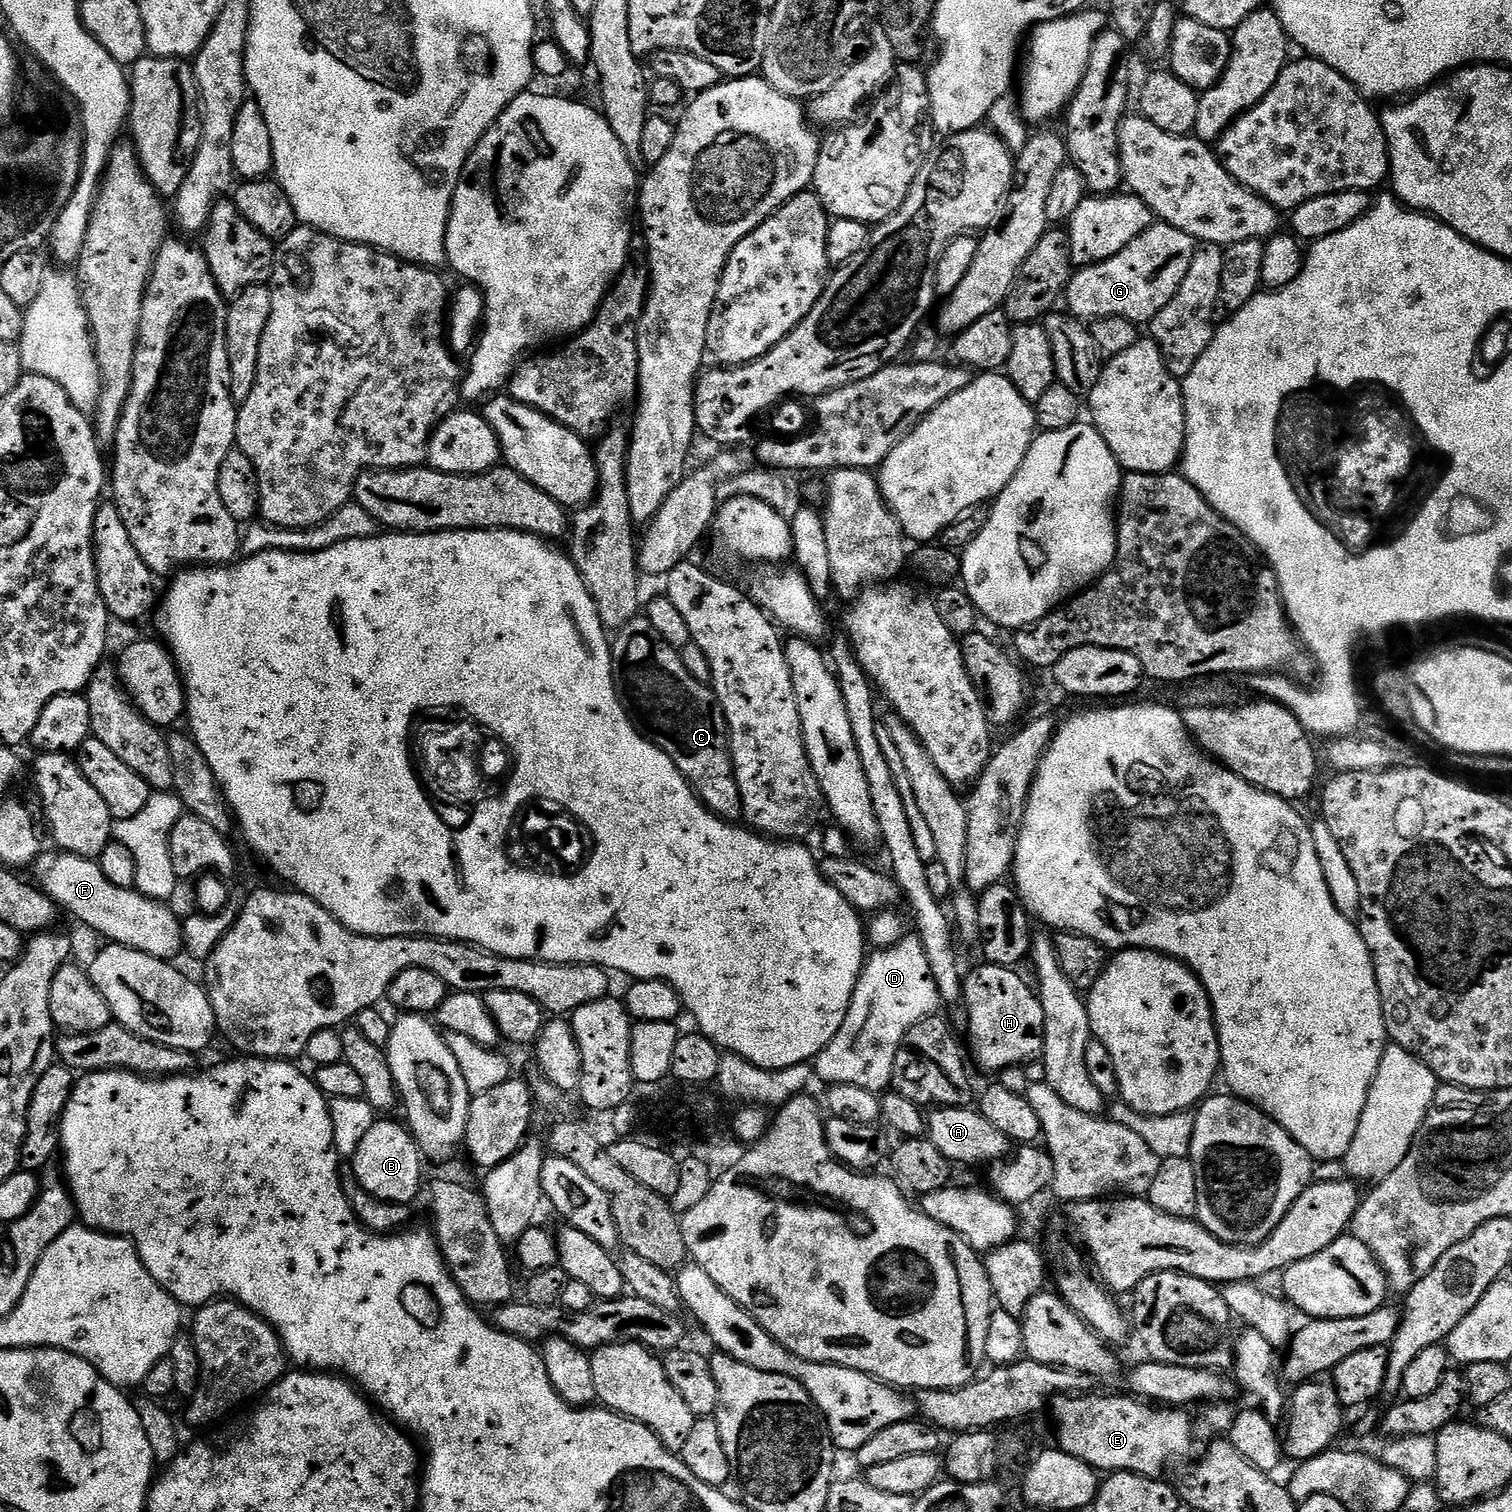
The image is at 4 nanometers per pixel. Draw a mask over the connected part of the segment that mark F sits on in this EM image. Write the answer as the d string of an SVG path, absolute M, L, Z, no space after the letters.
M71 854L48 855L41 855L34 865L35 883L74 919L81 920L86 927L93 928L100 936L105 936L105 941L144 951L156 959L171 962L182 951L182 920L168 909L167 903L151 900L135 888L114 886L114 882L110 882L110 878L102 874L95 859Z

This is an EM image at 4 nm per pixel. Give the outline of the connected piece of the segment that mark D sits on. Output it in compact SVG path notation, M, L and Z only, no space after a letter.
M906 934L894 946L882 948L873 951L871 955L865 959L864 969L860 971L860 977L856 983L856 989L852 995L850 1002L850 1010L846 1010L846 1018L842 1022L842 1026L838 1030L838 1034L834 1034L834 1038L830 1038L830 1042L816 1055L814 1061L814 1076L817 1081L825 1080L825 1085L845 1084L846 1086L862 1086L862 1090L870 1090L877 1094L883 1093L885 1089L891 1085L892 1075L894 1074L894 1058L898 1058L898 1050L902 1046L902 1042L906 1038L906 1034L910 1030L910 1026L918 1026L918 1022L922 1022L922 1018L927 1016L935 1016L941 1011L942 1001L938 994L938 982L934 980L934 974L930 970L930 962L926 962L926 950L922 950L922 942L919 936L915 934Z

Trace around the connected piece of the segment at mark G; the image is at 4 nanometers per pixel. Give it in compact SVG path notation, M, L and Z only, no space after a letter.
M1163 222L1153 223L1146 229L1130 246L1126 246L1114 258L1103 260L1097 264L1089 264L1081 267L1068 281L1066 289L1067 311L1078 320L1091 322L1102 318L1126 318L1130 323L1137 326L1151 325L1152 319L1174 298L1178 286L1182 286L1182 278L1186 278L1186 270L1190 270L1190 262L1194 258L1198 242L1190 238L1190 234L1182 234L1174 226Z

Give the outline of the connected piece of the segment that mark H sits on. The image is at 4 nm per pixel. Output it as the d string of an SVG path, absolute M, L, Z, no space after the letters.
M987 962L981 963L981 968L976 968L972 973L967 973L964 976L964 995L962 997L962 1009L964 1008L964 1016L968 1019L968 1044L966 1040L966 1048L972 1056L976 1059L976 1064L984 1072L993 1072L999 1074L1005 1072L1008 1068L1019 1068L1021 1066L1028 1066L1031 1060L1039 1061L1044 1055L1044 1011L1042 1010L1042 1002L1040 997L1036 995L1033 985L1028 984L1019 976L1019 971L1016 968L1003 968L997 964L990 964Z

